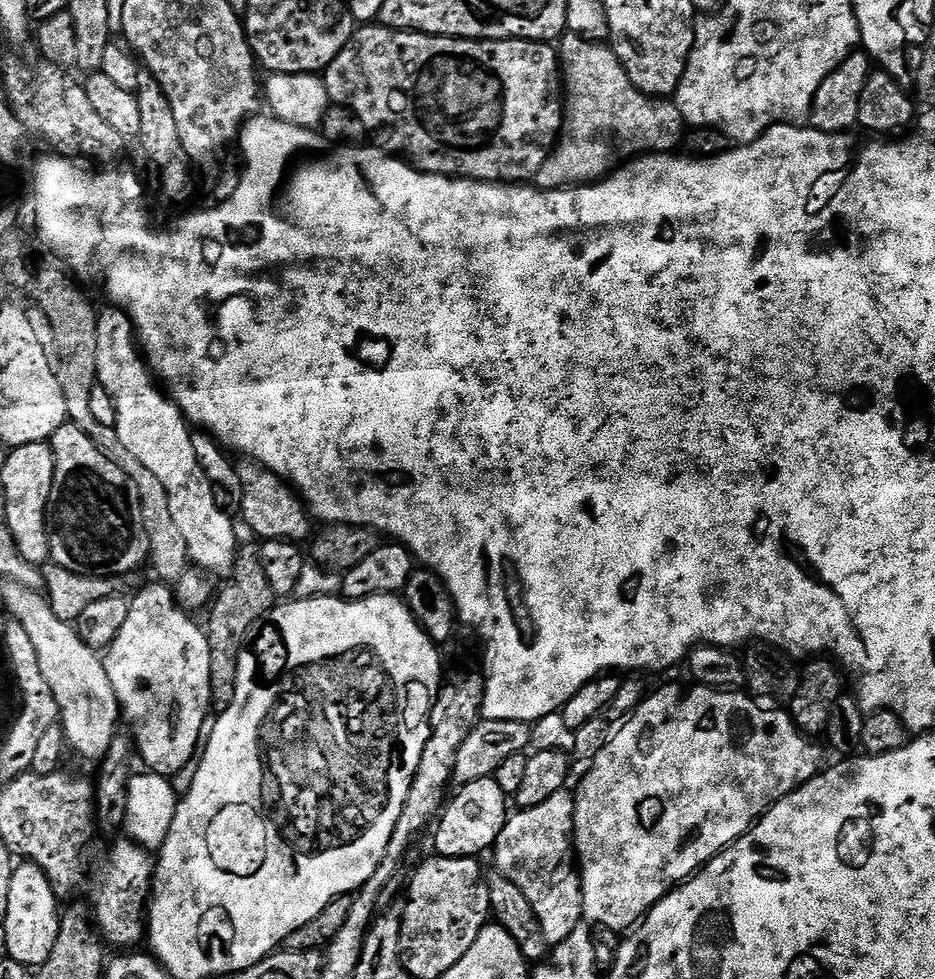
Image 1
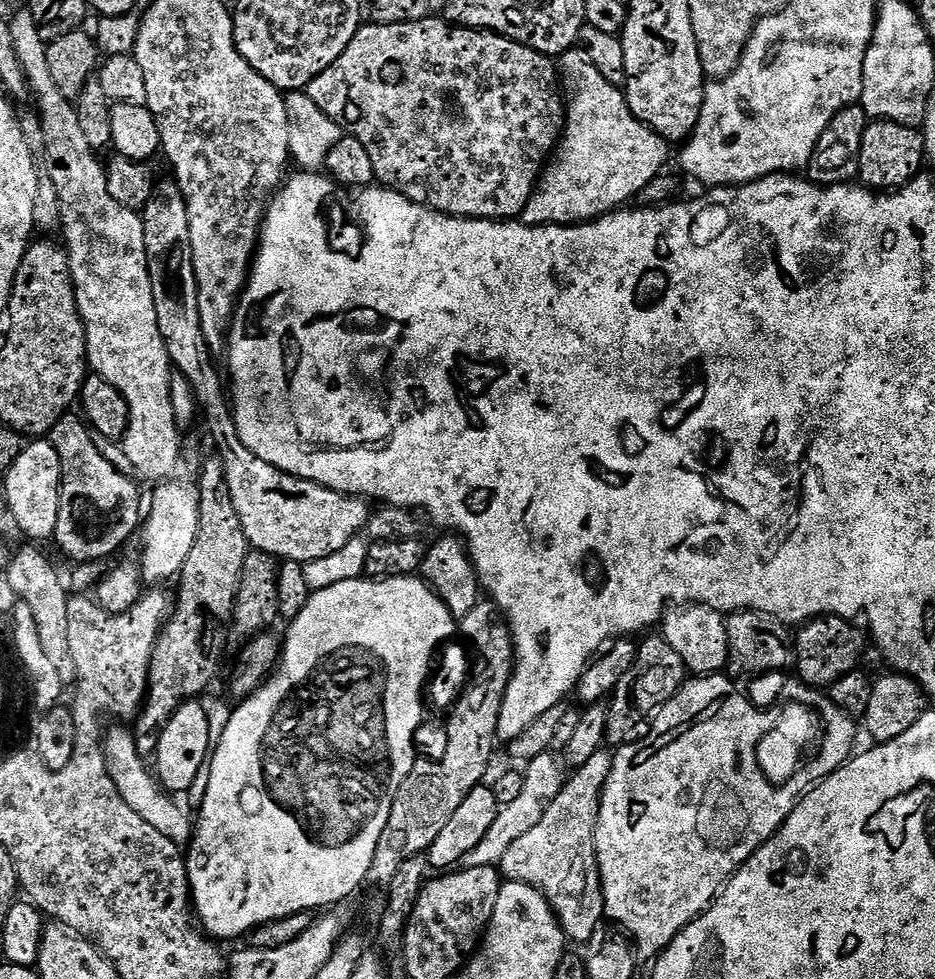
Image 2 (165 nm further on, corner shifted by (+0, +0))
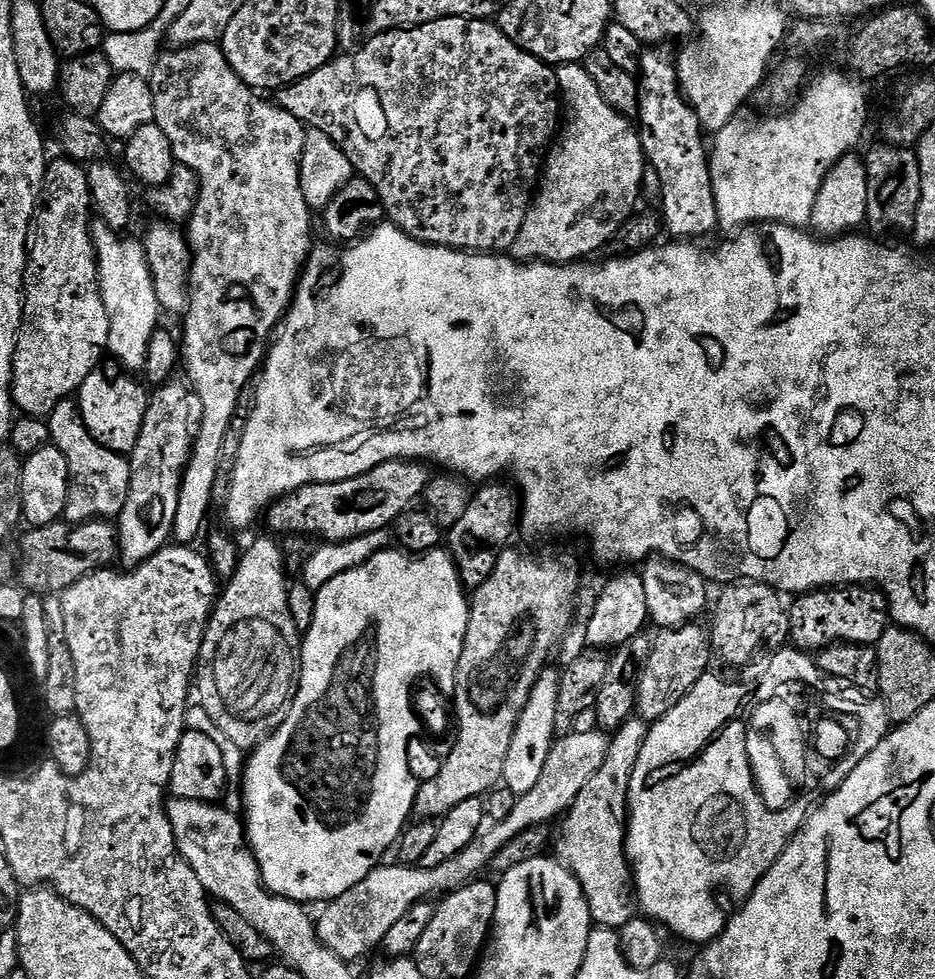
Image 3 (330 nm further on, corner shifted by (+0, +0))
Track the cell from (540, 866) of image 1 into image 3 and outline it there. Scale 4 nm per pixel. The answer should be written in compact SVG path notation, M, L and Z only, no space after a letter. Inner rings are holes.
M639 718L627 720L611 737L608 746L608 757L602 762L602 768L586 786L578 798L564 813L560 828L560 837L555 837L555 855L560 863L566 865L578 878L582 890L586 894L586 902L590 906L593 925L602 928L624 928L626 922L634 919L634 885L632 883L632 866L628 863L628 850L626 847L626 833L628 831L628 786L630 774L634 770L634 762L638 762L638 754L642 750L642 742L648 737L649 725Z

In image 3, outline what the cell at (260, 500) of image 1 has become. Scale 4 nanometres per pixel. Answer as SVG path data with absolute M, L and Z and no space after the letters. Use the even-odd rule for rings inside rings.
M391 460L342 482L307 484L272 501L266 520L273 533L306 535L324 542L349 540L374 530L391 529L397 518L421 499L430 479L430 468L419 460Z

